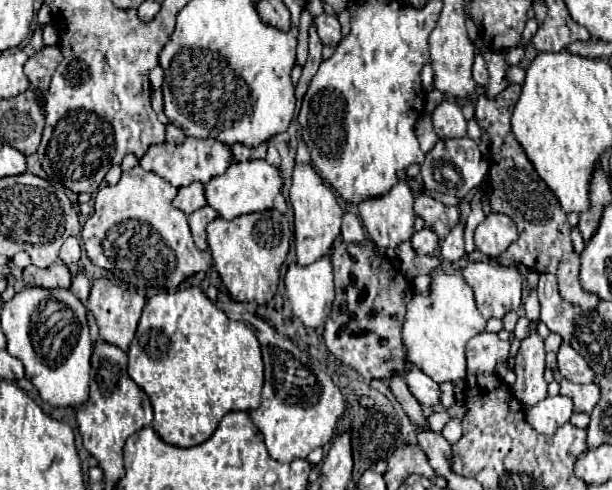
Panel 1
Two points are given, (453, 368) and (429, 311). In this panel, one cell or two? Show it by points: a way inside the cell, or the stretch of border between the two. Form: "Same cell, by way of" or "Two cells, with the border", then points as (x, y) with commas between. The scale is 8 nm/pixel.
Same cell, by way of (439, 340)

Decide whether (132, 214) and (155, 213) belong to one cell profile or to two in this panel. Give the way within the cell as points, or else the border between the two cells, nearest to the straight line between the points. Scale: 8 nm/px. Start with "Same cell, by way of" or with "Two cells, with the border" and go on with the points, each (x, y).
Same cell, by way of (146, 215)

